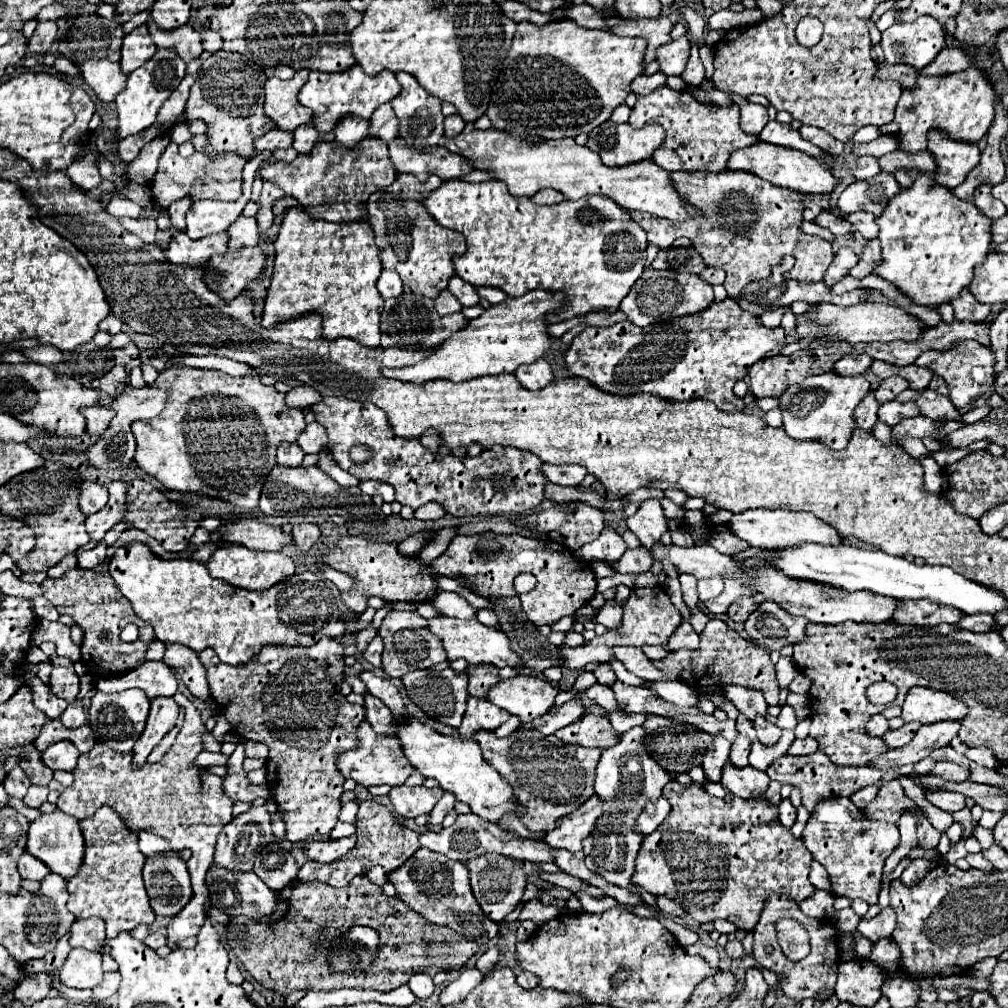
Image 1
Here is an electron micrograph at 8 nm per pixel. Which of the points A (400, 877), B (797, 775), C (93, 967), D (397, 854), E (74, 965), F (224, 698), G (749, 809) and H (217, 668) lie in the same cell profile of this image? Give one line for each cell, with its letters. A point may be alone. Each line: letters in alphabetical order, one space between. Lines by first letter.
A
B
C E
D
F H
G

